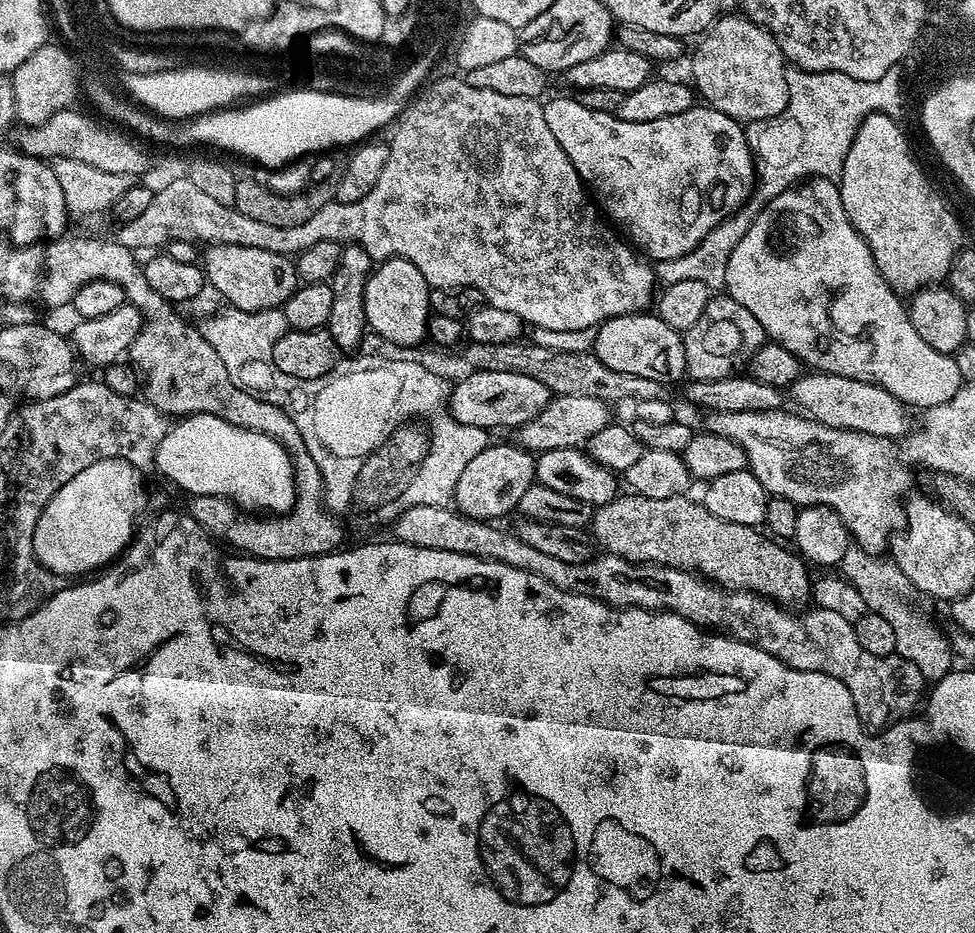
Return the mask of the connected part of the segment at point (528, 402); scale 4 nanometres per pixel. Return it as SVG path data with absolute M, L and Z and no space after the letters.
M486 370L469 371L456 385L451 385L446 407L459 424L493 430L492 428L509 428L515 430L530 418L542 414L544 407L553 398L552 390L538 382L538 378L514 373L499 373Z

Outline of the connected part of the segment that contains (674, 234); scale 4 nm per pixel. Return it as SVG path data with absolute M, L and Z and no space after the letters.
M568 96L545 99L542 107L550 134L554 134L554 138L558 138L558 146L566 150L574 170L578 170L580 179L594 193L603 215L613 225L621 224L625 232L623 235L649 261L673 260L694 250L698 242L714 230L714 226L739 210L752 195L756 165L748 149L745 129L739 120L718 110L693 106L673 117L628 122L610 112L590 110L590 106L582 106L579 98L572 97L571 100Z

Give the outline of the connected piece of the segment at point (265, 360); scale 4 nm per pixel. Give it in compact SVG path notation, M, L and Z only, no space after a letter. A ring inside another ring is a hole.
M228 310L225 316L216 316L212 324L199 325L201 334L218 350L218 358L222 358L224 374L232 381L238 390L246 390L251 396L267 397L268 382L264 376L275 379L281 377L280 372L274 366L274 342L278 342L281 334L289 331L288 323L283 311L271 312L238 312ZM240 320L240 324L236 324ZM236 328L236 332L232 332Z

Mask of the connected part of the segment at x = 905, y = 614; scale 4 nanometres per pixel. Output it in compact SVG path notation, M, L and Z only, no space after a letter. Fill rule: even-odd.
M850 544L838 568L841 577L850 581L862 594L867 609L881 614L882 618L893 627L894 634L897 635L897 655L918 666L925 681L941 680L953 671L954 653L949 637L946 634L944 636L936 625L932 624L920 611L910 606L909 598L915 597L917 590L894 560Z

